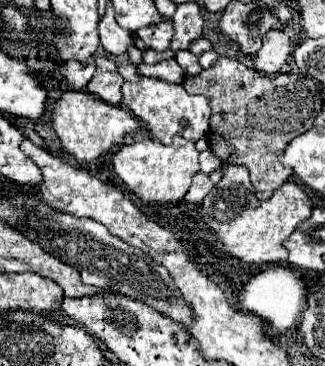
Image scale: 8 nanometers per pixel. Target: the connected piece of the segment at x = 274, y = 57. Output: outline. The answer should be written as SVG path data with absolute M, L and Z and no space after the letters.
M270 30L262 36L262 48L252 56L252 66L264 74L276 74L292 52L294 44L284 30Z

